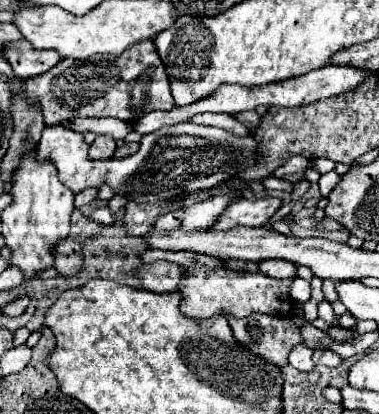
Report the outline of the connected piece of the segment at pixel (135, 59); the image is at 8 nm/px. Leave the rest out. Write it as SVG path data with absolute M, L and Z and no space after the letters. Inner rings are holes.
M153 40L129 46L119 58L103 56L101 62L79 62L65 58L59 62L59 66L55 66L55 70L47 70L47 74L41 74L39 78L27 78L25 90L29 100L41 102L41 112L47 126L87 116L113 116L125 122L135 122L135 118L141 118L153 110L175 108L171 84L167 82L167 72Z

